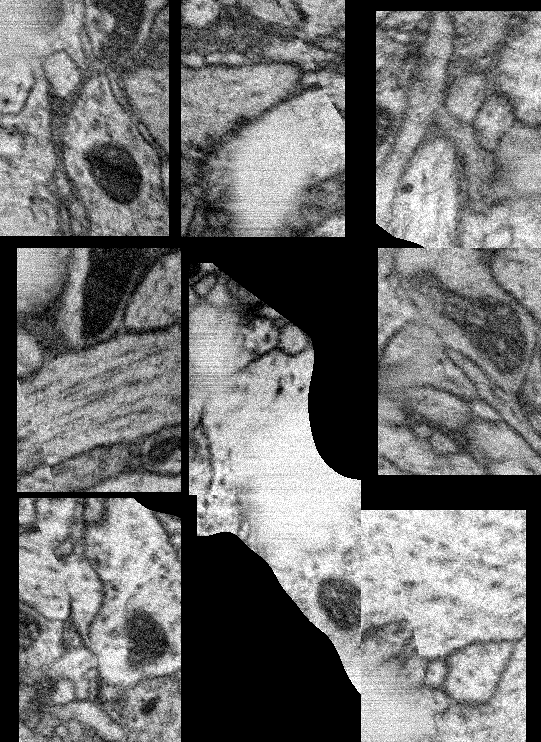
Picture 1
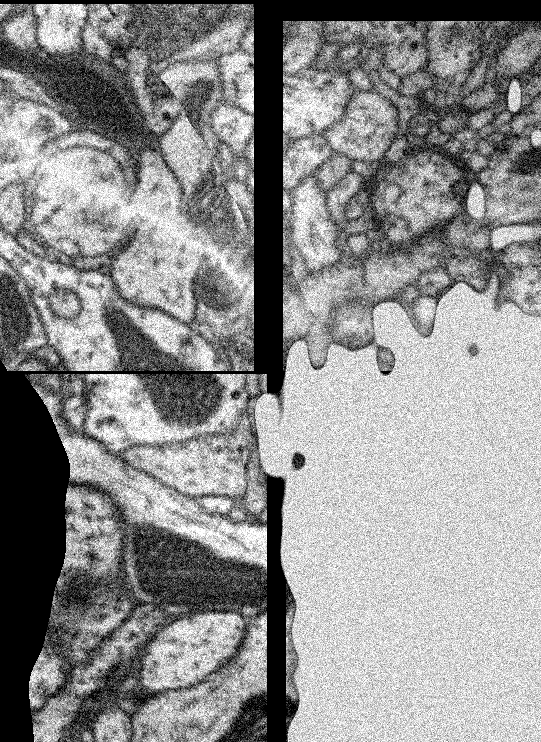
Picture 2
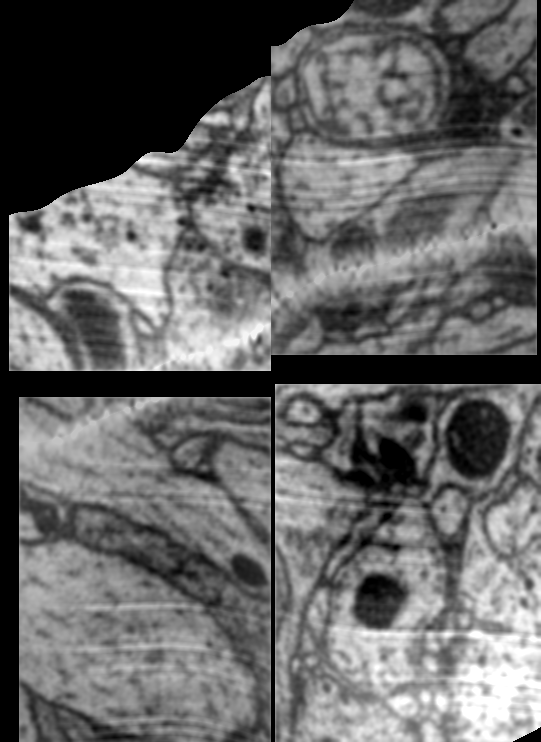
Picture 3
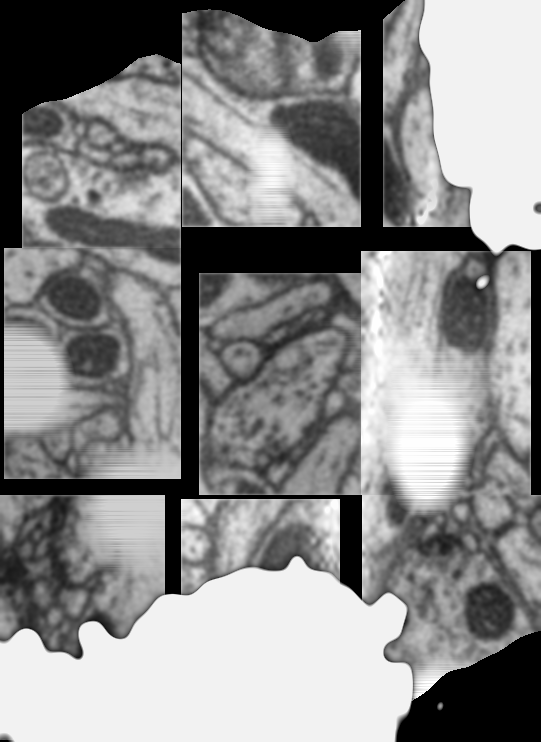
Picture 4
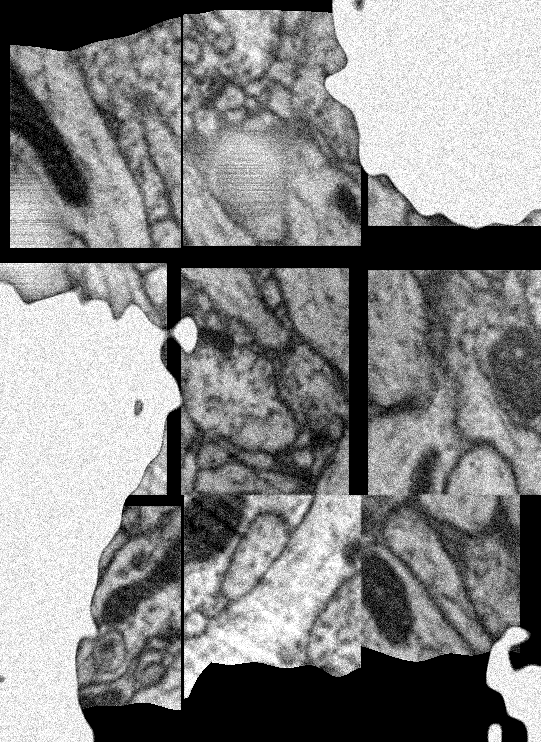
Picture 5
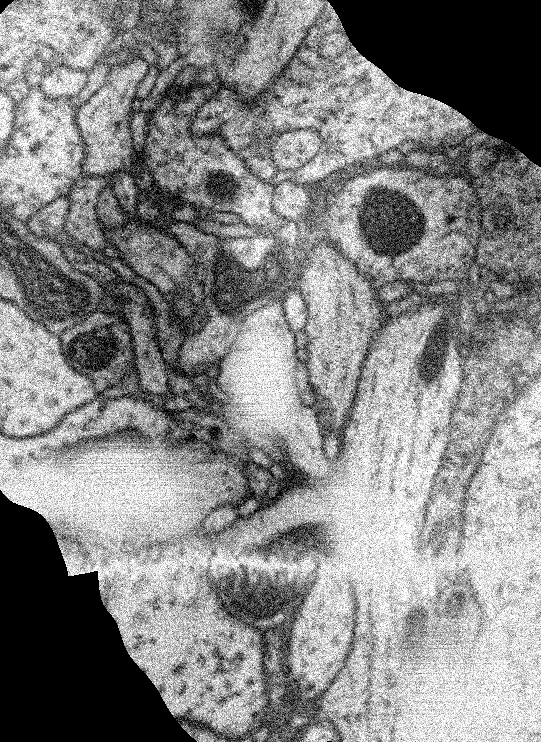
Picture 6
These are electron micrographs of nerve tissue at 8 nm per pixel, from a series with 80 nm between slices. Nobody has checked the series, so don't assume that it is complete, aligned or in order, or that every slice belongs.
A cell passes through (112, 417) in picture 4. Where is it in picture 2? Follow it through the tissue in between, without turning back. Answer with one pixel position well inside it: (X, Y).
(337, 197)

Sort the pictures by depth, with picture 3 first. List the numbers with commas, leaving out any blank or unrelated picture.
3, 1, 6, 2, 4, 5

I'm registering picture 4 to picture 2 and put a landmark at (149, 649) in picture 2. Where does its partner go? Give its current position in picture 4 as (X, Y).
(413, 83)

